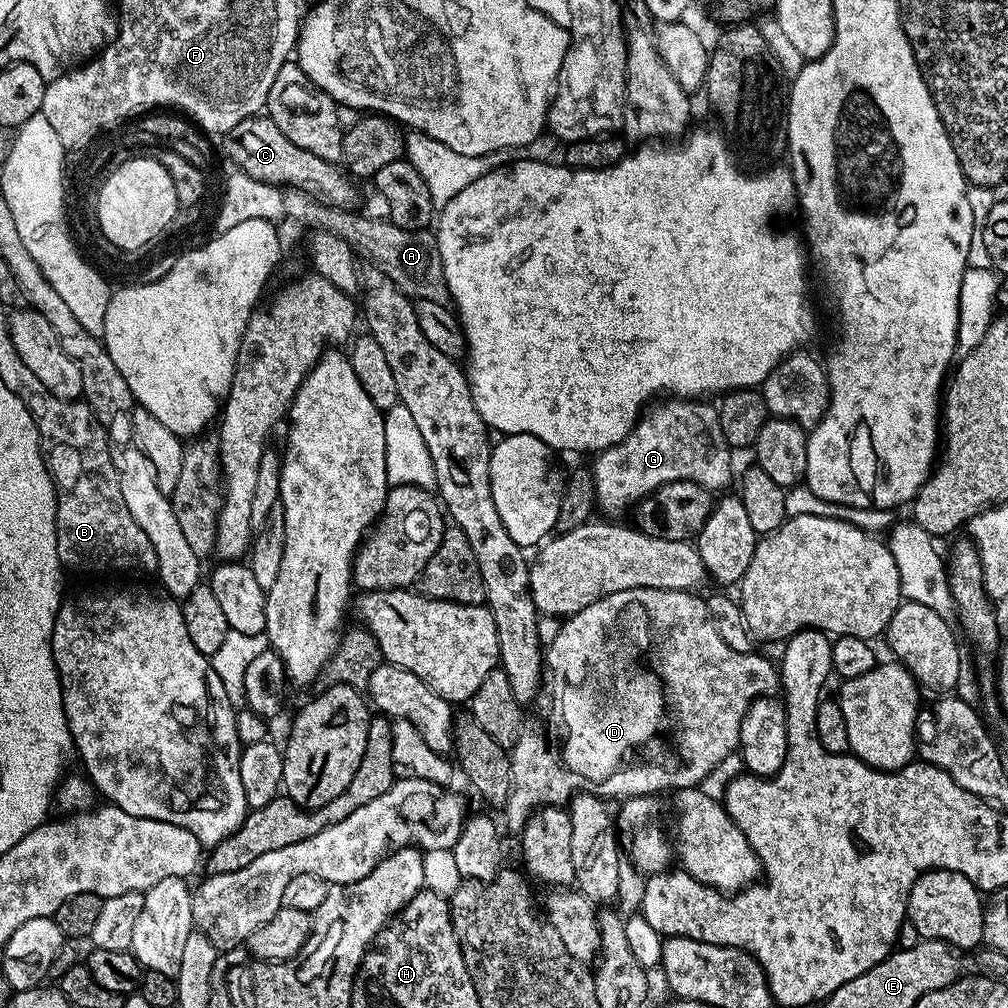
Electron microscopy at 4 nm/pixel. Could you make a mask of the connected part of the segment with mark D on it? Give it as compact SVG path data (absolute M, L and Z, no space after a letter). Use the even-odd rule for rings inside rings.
M631 588L630 590L618 590L618 594L606 594L606 598L598 598L598 602L594 602L590 606L586 606L586 610L576 612L571 618L565 619L558 636L546 648L546 672L552 676L552 704L556 707L556 716L560 719L560 724L564 727L564 752L562 748L562 763L573 776L584 780L589 789L595 791L596 795L601 798L609 798L608 796L620 796L619 798L627 798L630 796L642 796L645 794L661 794L667 788L671 790L679 790L682 788L694 788L703 785L706 774L710 774L710 770L714 770L714 766L718 766L718 762L722 762L722 758L733 755L740 746L740 723L746 714L748 707L759 698L759 696L771 696L780 688L780 674L775 663L772 664L764 656L756 656L755 651L739 652L738 650L730 650L730 646L726 646L726 642L722 642L722 637L718 635L718 630L714 630L714 622L712 615L708 613L708 601L702 595L695 591L679 592L678 590L662 590L661 588Z

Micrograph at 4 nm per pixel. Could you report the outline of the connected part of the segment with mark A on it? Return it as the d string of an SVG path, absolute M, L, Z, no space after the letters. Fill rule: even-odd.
M297 188L287 189L283 193L285 200L285 217L290 221L297 220L300 224L309 224L309 229L324 229L334 233L338 238L345 239L352 249L364 251L368 255L367 263L371 267L382 270L402 294L415 302L429 300L442 305L449 303L450 297L446 286L446 274L442 270L442 258L438 254L438 242L431 231L419 228L410 230L398 226L392 220L381 218L371 220L368 216L356 216L355 211L334 208L319 204L310 194Z

